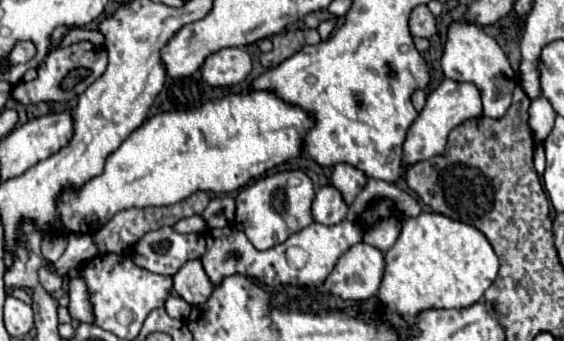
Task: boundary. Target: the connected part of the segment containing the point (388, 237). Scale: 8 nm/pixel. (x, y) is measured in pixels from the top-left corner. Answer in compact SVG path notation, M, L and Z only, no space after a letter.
M383 219L379 225L375 225L375 227L371 227L371 229L365 231L363 241L385 253L397 241L399 229L401 227L399 227L399 221L397 219Z

